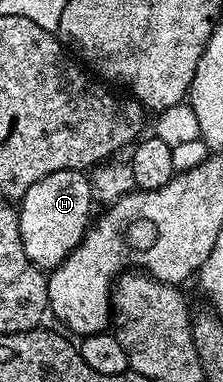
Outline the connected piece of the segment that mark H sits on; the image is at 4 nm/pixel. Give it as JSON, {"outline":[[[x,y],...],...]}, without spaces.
{"outline":[[[80,169],[57,170],[41,182],[33,182],[18,201],[21,246],[25,254],[41,269],[53,270],[83,240],[83,235],[92,223],[90,179]]]}

